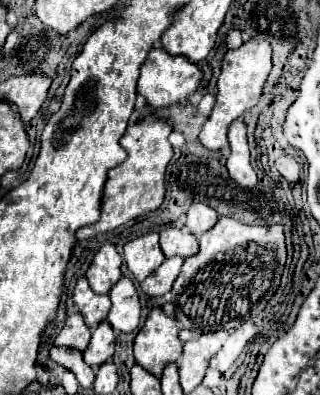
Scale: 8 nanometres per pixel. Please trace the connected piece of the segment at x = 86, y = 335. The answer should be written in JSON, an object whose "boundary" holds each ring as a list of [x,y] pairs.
{"boundary":[[[73,312],[67,316],[65,326],[57,334],[55,346],[71,346],[83,352],[89,346],[89,340],[91,340],[91,330],[85,326],[83,316],[79,312]]]}

